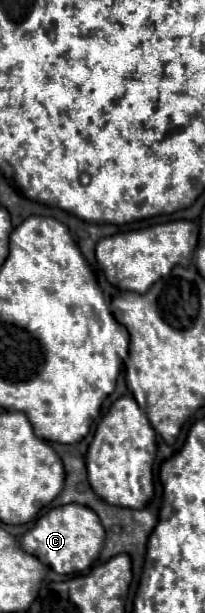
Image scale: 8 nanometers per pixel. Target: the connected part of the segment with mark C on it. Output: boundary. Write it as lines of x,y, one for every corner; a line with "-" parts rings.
65,504
43,514
35,522
35,526
23,534
21,548
37,556
45,566
53,568
55,572
69,575
87,570
97,560
103,540
105,530
99,522
99,516
91,508
81,504

